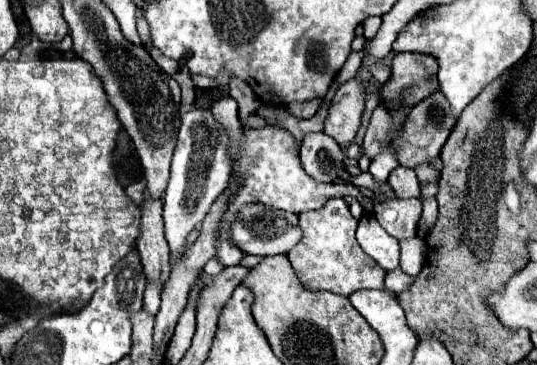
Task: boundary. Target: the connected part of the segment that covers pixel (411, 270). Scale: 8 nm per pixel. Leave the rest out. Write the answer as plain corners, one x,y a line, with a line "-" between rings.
420,237
402,239
400,244
399,267
411,276
417,276
424,265
426,257
426,243

